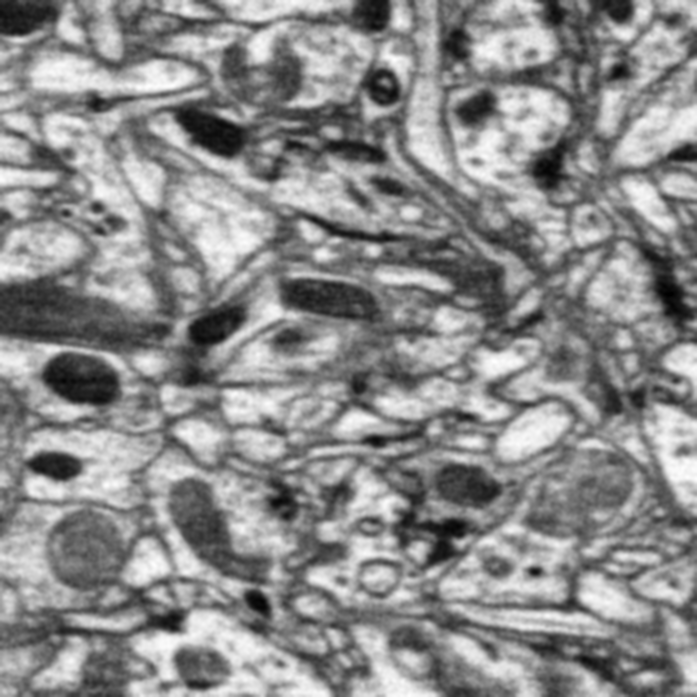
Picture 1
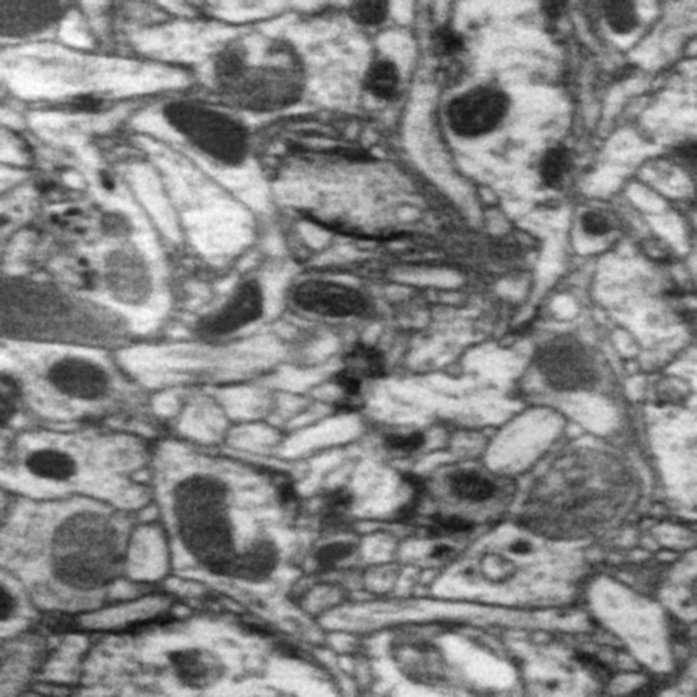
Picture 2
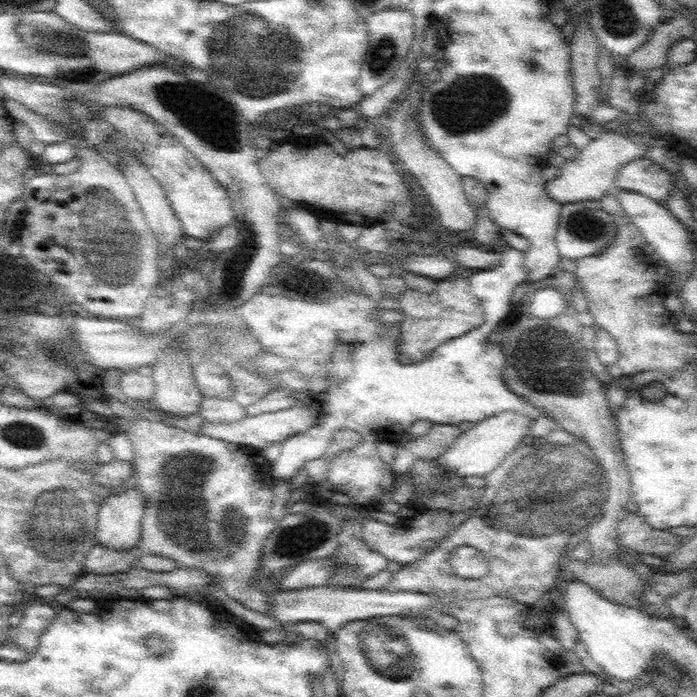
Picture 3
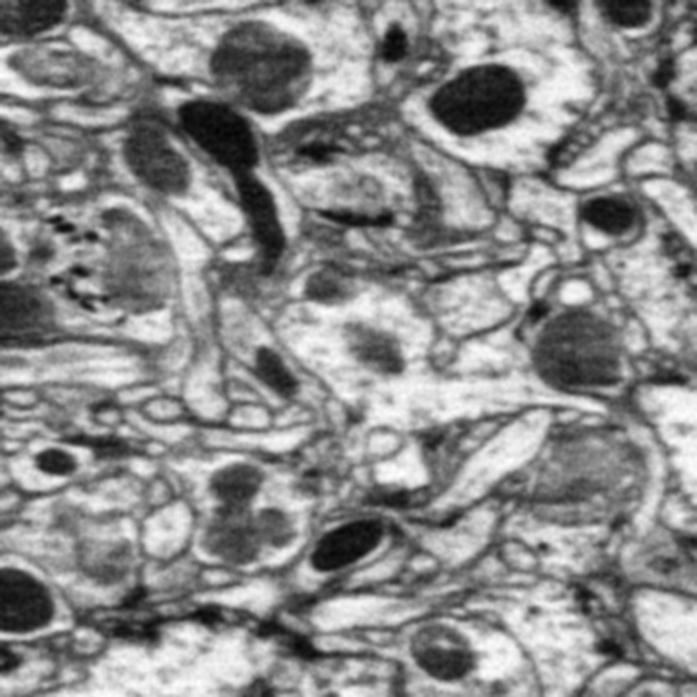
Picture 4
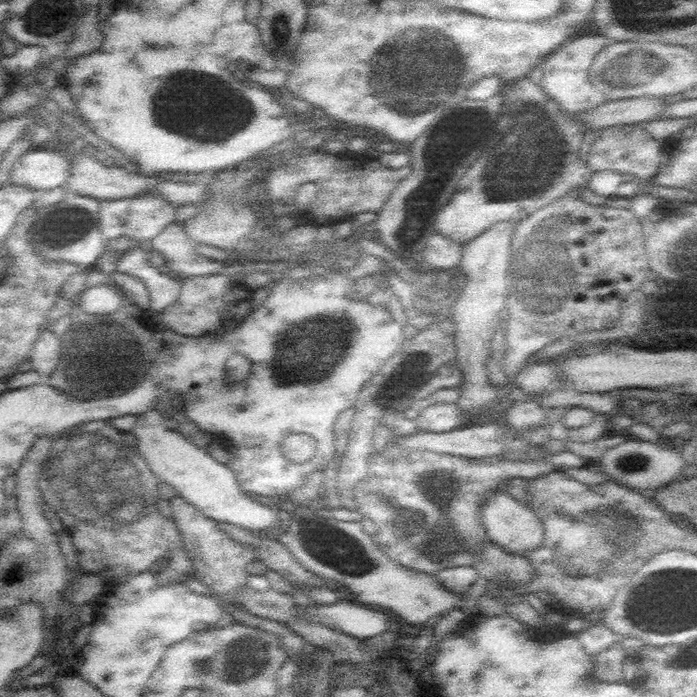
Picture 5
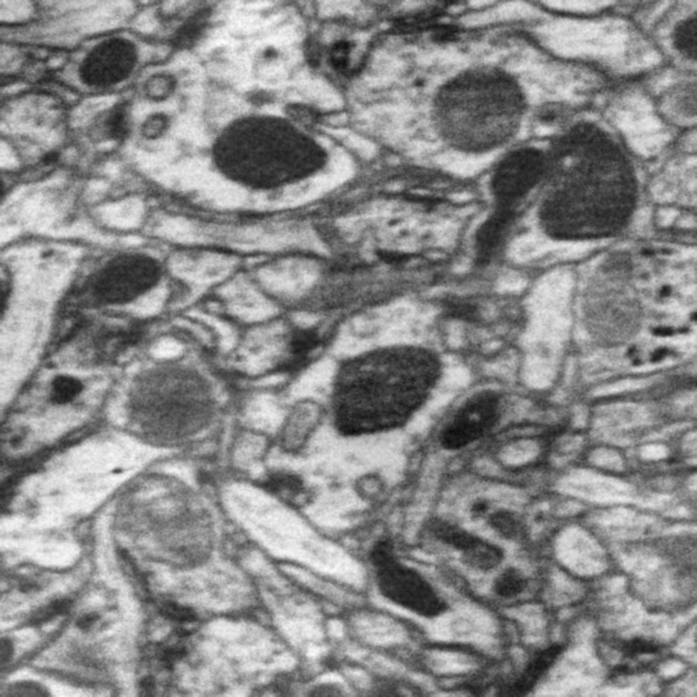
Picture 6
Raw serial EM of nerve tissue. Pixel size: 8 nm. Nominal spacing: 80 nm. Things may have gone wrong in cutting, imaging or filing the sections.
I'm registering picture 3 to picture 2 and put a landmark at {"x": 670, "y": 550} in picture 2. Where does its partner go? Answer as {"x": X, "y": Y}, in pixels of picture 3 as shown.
{"x": 641, "y": 552}

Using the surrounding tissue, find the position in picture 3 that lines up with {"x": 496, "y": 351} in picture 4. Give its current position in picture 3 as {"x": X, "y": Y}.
{"x": 465, "y": 357}

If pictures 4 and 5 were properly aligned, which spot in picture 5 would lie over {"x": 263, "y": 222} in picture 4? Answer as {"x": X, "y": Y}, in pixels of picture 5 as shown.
{"x": 416, "y": 226}

